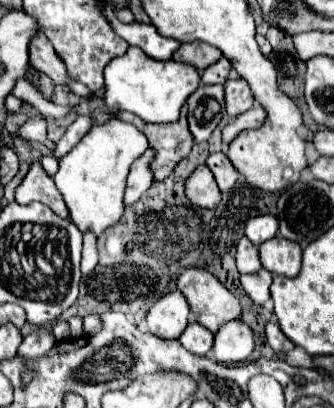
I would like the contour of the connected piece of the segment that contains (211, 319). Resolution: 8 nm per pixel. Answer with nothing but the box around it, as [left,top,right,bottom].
[176,268,240,332]

